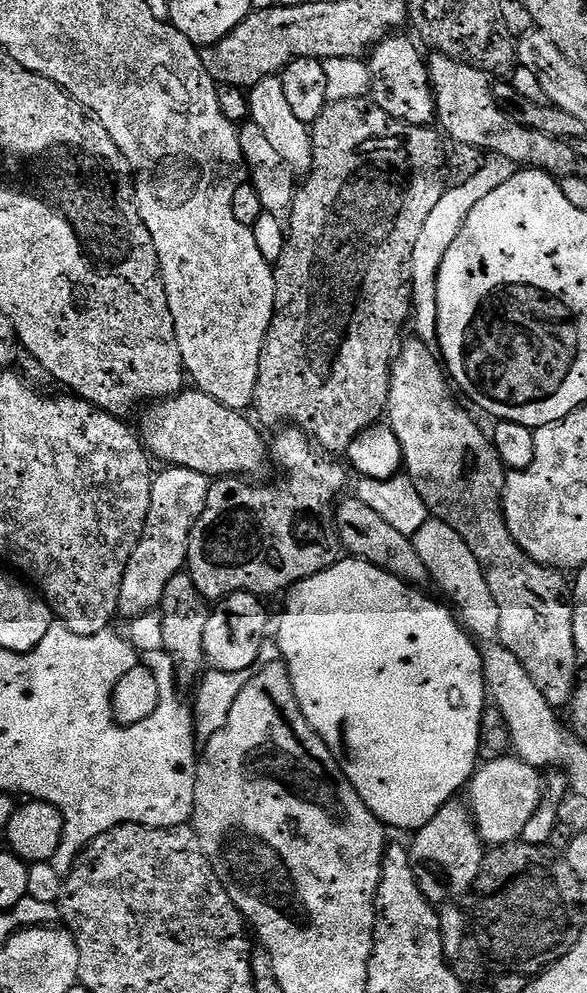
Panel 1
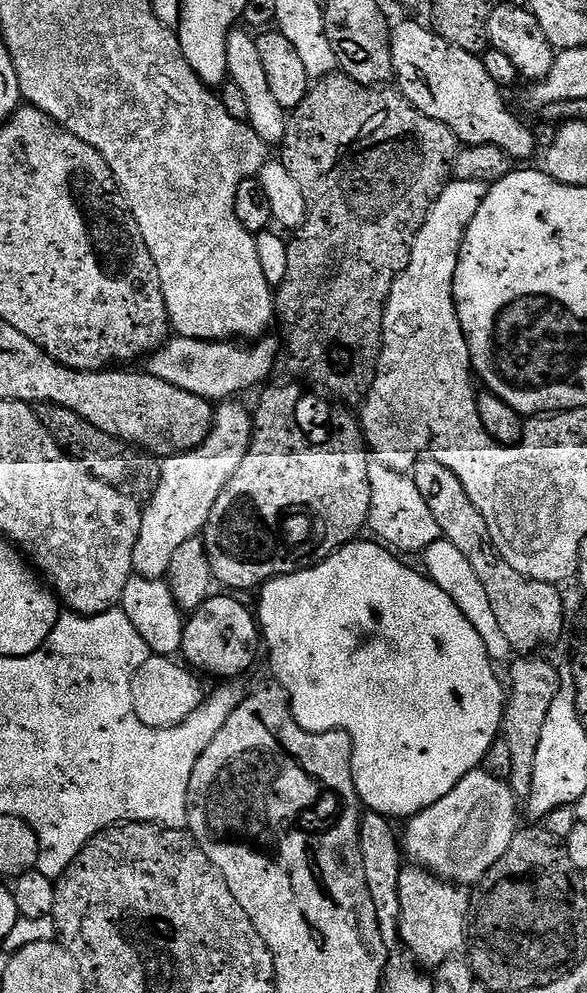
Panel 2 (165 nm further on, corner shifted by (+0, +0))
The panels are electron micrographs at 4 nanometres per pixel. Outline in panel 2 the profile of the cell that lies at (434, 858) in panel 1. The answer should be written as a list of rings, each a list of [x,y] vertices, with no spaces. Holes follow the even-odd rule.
[[[408,866],[398,878],[398,906],[400,939],[421,969],[441,968],[448,960],[457,959],[463,953],[460,952],[463,948],[465,951],[470,896],[463,887],[441,880],[439,876],[433,876],[423,868]]]

